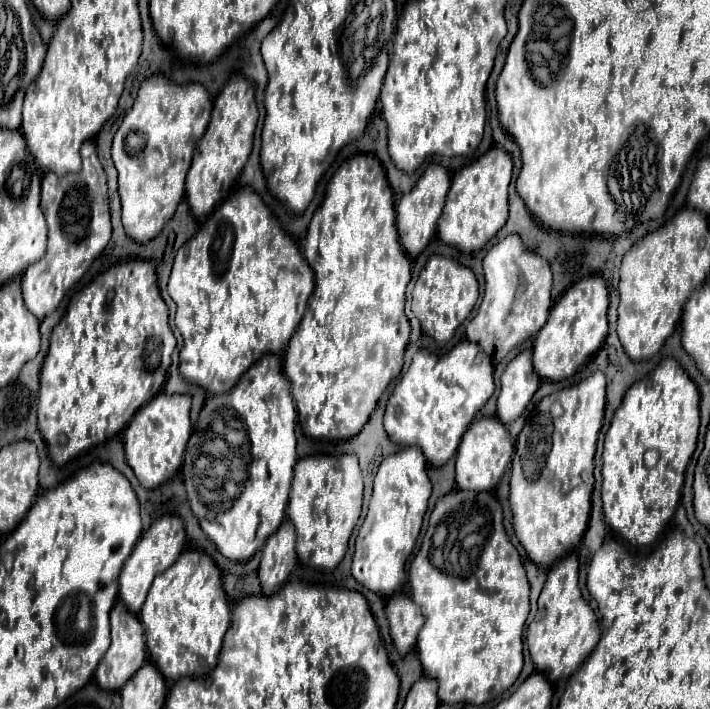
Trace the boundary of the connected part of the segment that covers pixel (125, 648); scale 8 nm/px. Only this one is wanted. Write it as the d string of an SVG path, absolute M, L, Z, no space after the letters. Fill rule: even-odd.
M117 601L111 611L111 647L107 649L95 671L97 685L105 691L119 691L121 685L125 685L125 681L129 681L129 677L133 677L133 673L141 669L141 665L145 663L145 655L147 649L141 621L133 613L129 613L121 601Z

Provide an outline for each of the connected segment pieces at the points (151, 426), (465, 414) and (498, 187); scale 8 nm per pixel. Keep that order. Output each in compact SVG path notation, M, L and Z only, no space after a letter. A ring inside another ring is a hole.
M159 393L139 409L125 429L125 459L145 489L155 489L169 481L181 467L185 445L191 437L191 397Z
M463 341L443 357L421 349L413 355L409 369L387 401L383 417L385 431L391 441L419 447L429 465L441 467L455 455L465 429L493 391L493 363L477 343Z
M493 147L477 161L465 165L453 177L447 193L447 203L443 215L439 217L439 239L463 253L481 251L507 221L507 187L511 183L511 175L511 155L501 147Z

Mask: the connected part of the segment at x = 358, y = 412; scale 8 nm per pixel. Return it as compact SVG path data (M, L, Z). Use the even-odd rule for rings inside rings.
M355 155L337 169L327 185L321 207L311 219L303 253L315 273L315 291L285 351L283 373L289 377L303 433L311 439L345 441L363 429L381 393L399 375L411 333L403 313L411 263L397 237L393 191L375 155Z

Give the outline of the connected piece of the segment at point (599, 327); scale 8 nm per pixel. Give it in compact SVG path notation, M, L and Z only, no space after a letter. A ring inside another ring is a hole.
M591 275L569 287L559 301L551 307L549 319L539 331L533 345L533 369L541 379L563 381L593 359L607 337L607 307L609 291L607 283L599 275Z

